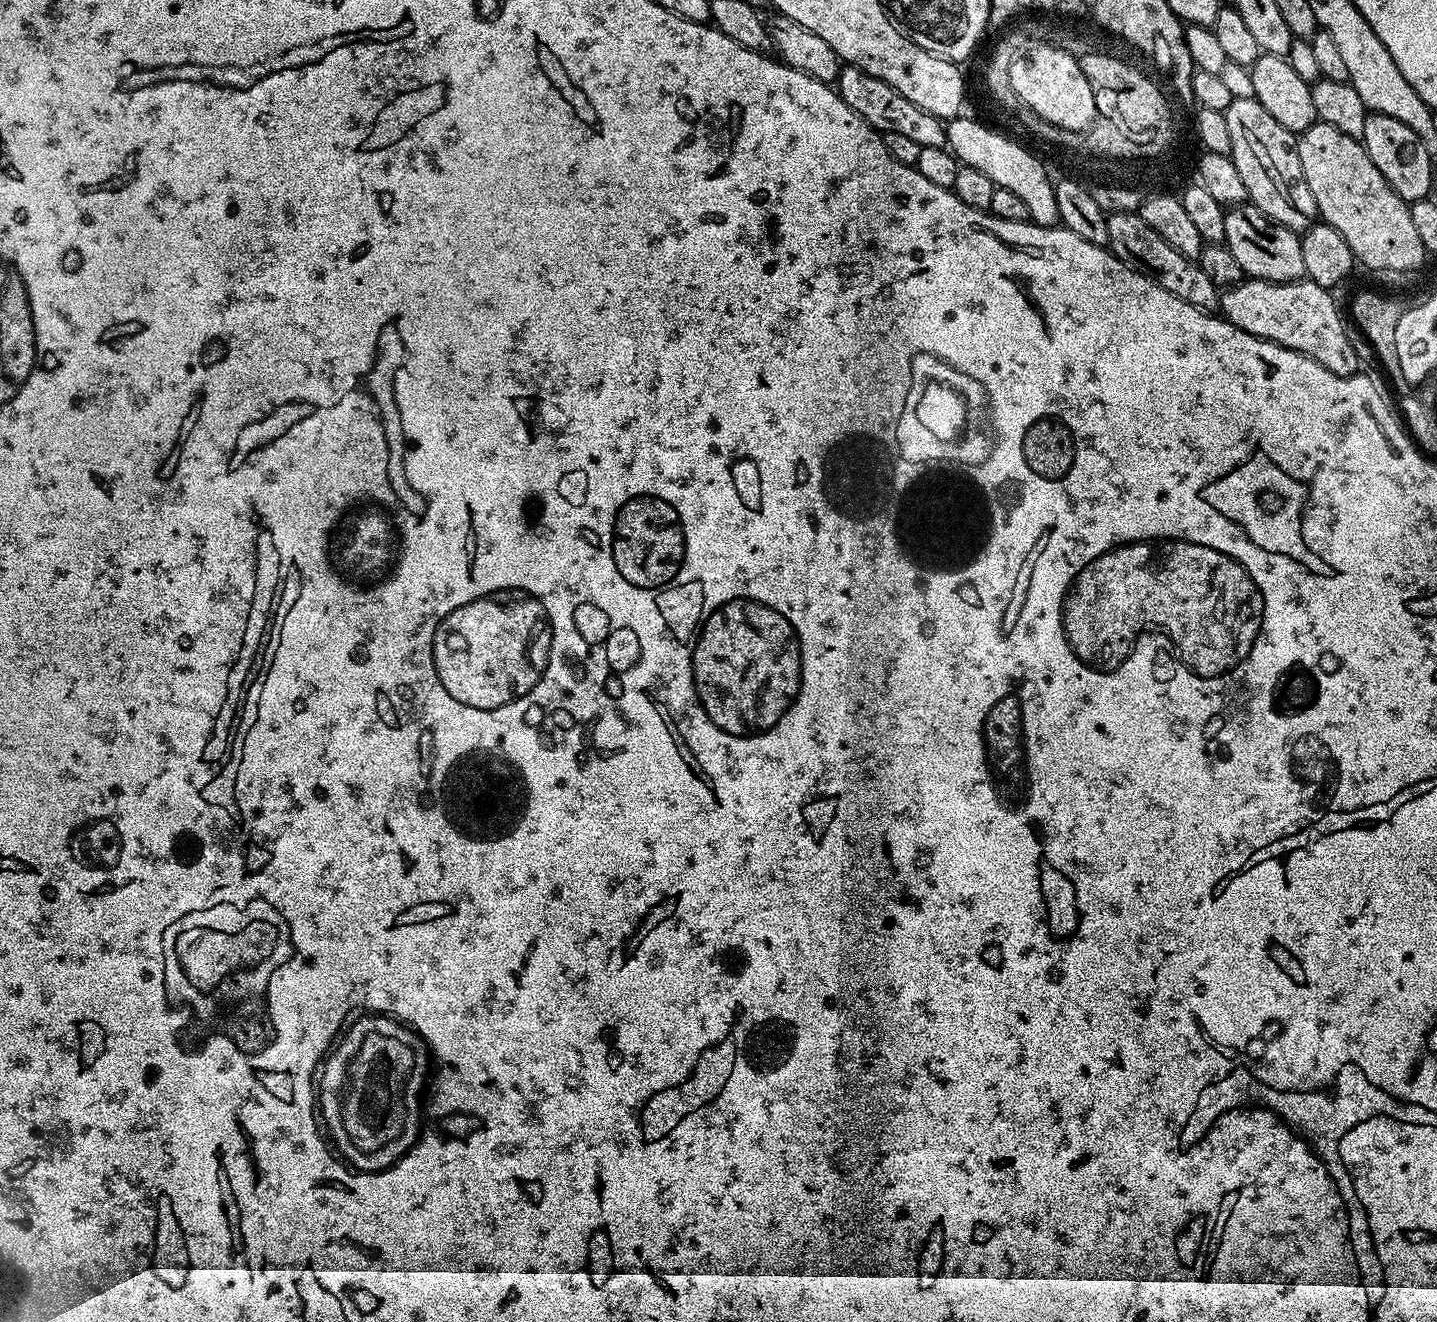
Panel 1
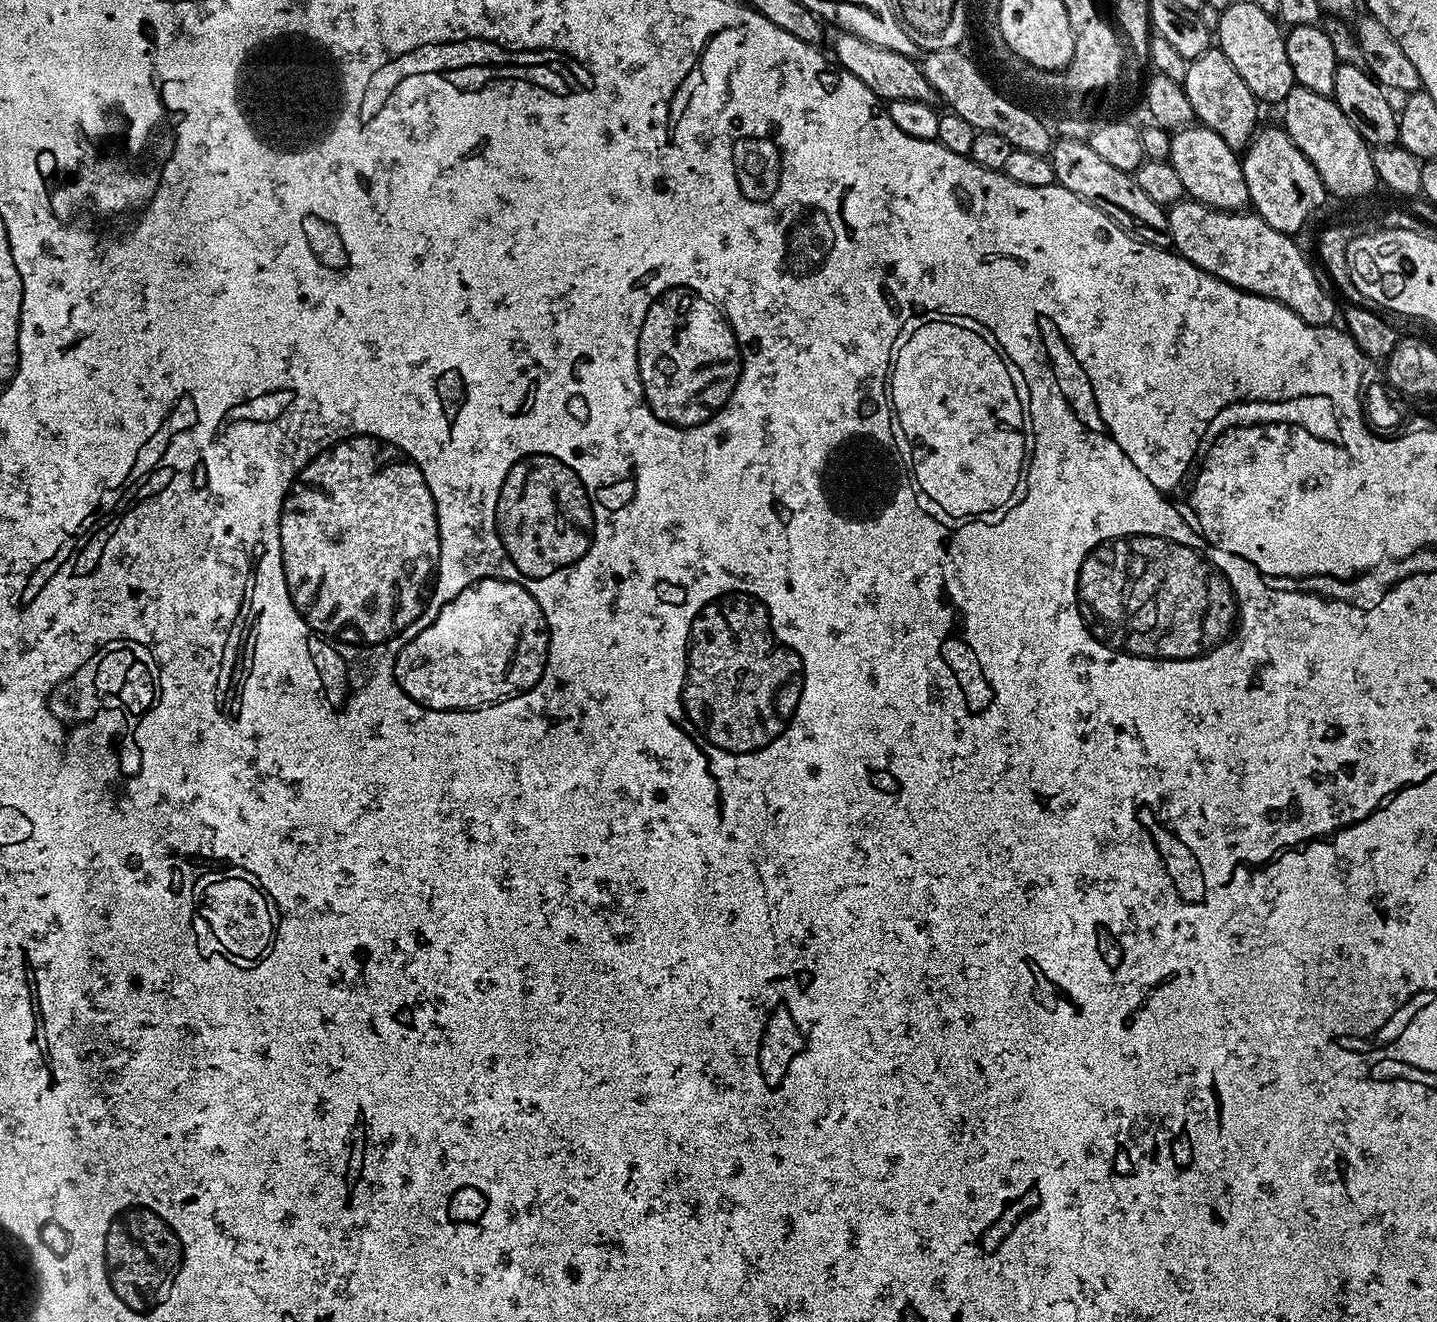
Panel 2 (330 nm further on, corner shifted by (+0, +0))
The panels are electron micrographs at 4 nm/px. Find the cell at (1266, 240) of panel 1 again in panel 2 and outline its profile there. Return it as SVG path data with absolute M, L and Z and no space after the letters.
M1203 126L1181 128L1171 133L1171 138L1167 161L1174 166L1174 171L1177 172L1185 193L1191 199L1197 200L1199 204L1205 204L1207 208L1217 208L1219 212L1238 212L1249 207L1244 166L1237 149L1226 146L1226 142L1222 142L1222 138L1214 134L1214 130Z

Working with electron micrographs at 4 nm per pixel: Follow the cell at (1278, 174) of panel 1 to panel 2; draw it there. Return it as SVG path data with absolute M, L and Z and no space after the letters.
M1219 47L1208 48L1206 54L1188 62L1183 86L1186 98L1190 98L1193 117L1203 127L1214 130L1214 134L1218 134L1226 146L1237 150L1243 150L1252 143L1261 123L1261 105L1250 86L1242 82L1238 70L1234 70L1230 58L1226 58Z

